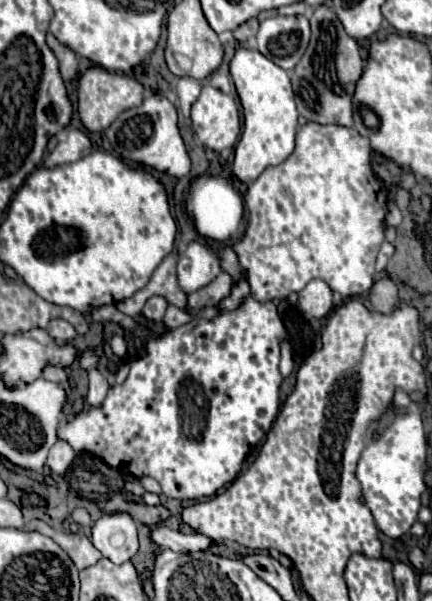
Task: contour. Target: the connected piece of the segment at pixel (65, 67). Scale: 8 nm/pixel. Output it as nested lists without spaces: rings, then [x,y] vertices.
[[[47,37],[47,43],[49,47],[55,51],[57,59],[59,59],[59,67],[61,67],[61,75],[65,81],[73,79],[77,75],[77,59],[75,59],[75,53],[65,45],[61,45],[55,37]]]

